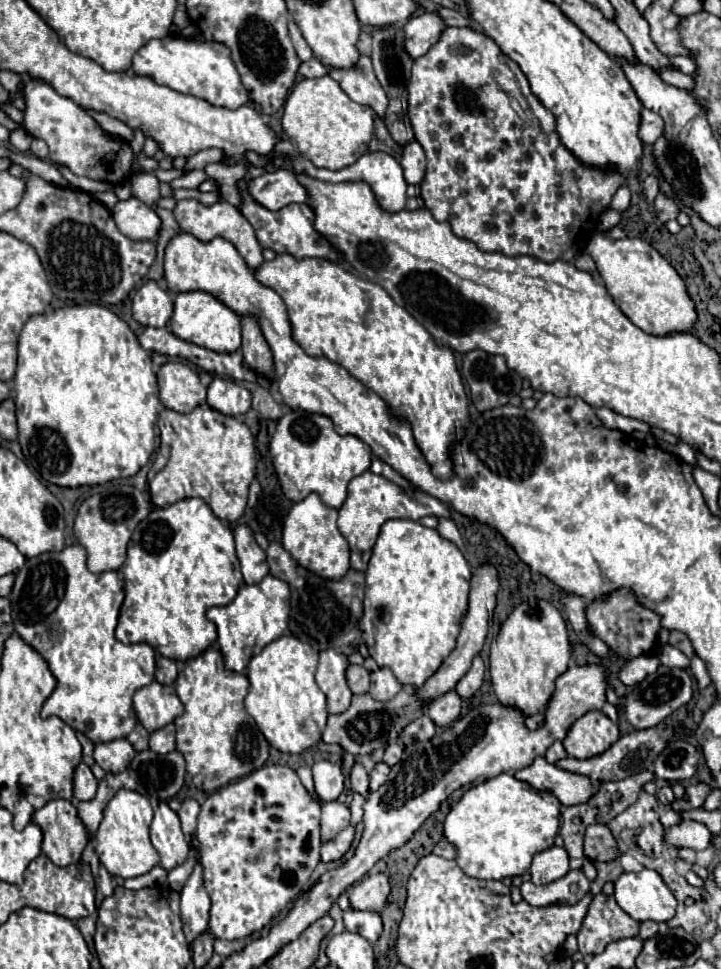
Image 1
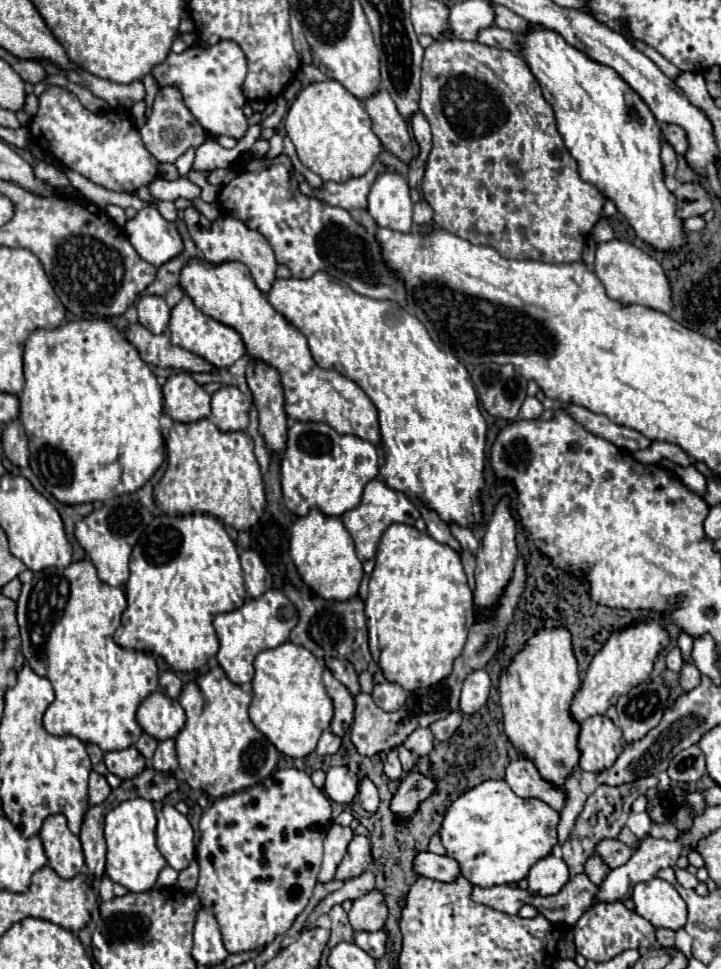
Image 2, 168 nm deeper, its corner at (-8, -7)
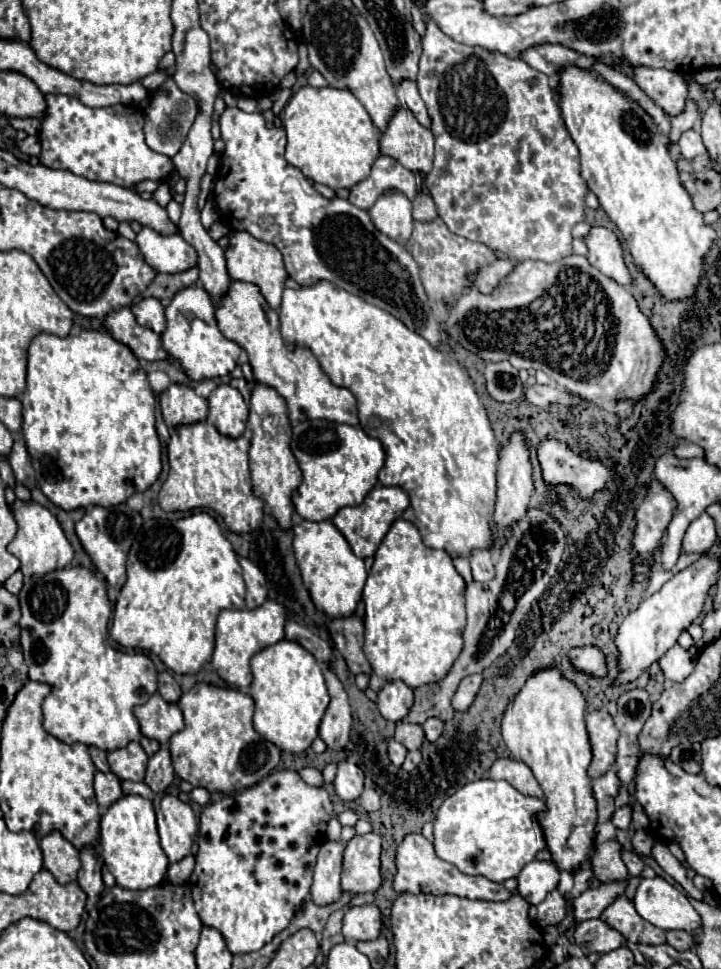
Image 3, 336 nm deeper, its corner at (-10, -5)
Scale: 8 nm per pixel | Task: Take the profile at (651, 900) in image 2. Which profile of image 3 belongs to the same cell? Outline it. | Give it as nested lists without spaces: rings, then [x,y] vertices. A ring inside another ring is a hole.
[[[662,877],[640,881],[634,897],[634,907],[646,921],[664,931],[694,931],[700,927],[700,915],[690,905],[688,897]]]

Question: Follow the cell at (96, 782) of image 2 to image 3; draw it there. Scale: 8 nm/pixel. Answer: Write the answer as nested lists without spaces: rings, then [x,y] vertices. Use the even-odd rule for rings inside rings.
[[[98,771],[94,777],[94,791],[96,791],[98,805],[102,805],[102,807],[108,807],[122,797],[120,779],[114,773],[100,773]]]

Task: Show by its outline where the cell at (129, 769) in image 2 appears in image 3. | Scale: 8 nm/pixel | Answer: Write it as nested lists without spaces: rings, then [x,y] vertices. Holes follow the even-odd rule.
[[[134,741],[134,743],[130,743],[122,749],[110,751],[108,753],[108,763],[110,763],[110,771],[116,777],[128,779],[128,781],[144,781],[148,755],[140,747],[140,743]]]

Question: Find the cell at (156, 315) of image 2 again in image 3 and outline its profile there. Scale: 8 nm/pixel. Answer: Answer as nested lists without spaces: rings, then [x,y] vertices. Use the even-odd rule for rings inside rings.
[[[146,297],[140,303],[136,303],[132,307],[132,313],[136,315],[136,321],[144,327],[150,327],[156,333],[162,333],[166,327],[166,315],[164,315],[164,307],[158,299]]]

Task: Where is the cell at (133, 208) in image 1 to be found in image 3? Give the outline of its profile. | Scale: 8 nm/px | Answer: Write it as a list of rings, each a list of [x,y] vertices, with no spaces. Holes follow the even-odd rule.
[[[142,227],[136,235],[136,245],[144,261],[158,273],[178,273],[196,263],[196,251],[180,233],[160,235],[150,227]]]

